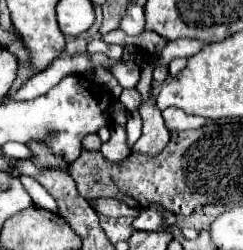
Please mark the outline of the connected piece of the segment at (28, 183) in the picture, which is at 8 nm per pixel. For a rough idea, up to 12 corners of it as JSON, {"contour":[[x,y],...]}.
{"contour":[[20,175],[34,203],[58,211],[52,195],[32,177]]}

